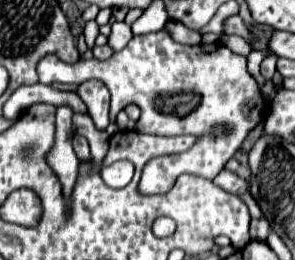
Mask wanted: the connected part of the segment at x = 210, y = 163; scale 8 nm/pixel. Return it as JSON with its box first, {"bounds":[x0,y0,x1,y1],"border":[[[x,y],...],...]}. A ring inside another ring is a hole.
{"bounds":[37,29,265,179],"border":[[[161,29],[157,33],[149,35],[137,35],[133,37],[127,47],[111,59],[105,61],[79,61],[75,65],[67,65],[55,55],[45,55],[45,59],[39,59],[37,63],[37,75],[39,83],[51,85],[51,83],[80,85],[87,79],[87,73],[95,79],[101,79],[107,89],[111,91],[111,121],[115,121],[115,115],[125,109],[127,105],[137,105],[141,109],[141,117],[137,121],[137,131],[141,133],[153,133],[153,135],[195,135],[197,143],[189,149],[189,173],[199,175],[205,179],[213,179],[223,165],[233,157],[233,153],[241,147],[247,133],[263,121],[265,113],[265,99],[257,87],[257,81],[247,73],[247,59],[227,49],[223,43],[213,45],[181,45],[171,39],[171,35]],[[213,127],[225,127],[219,135],[213,135]]]}

